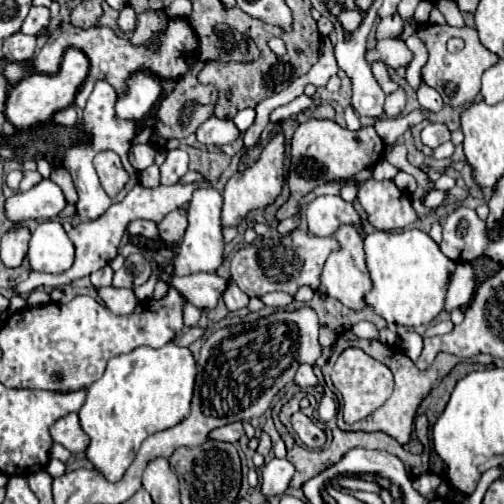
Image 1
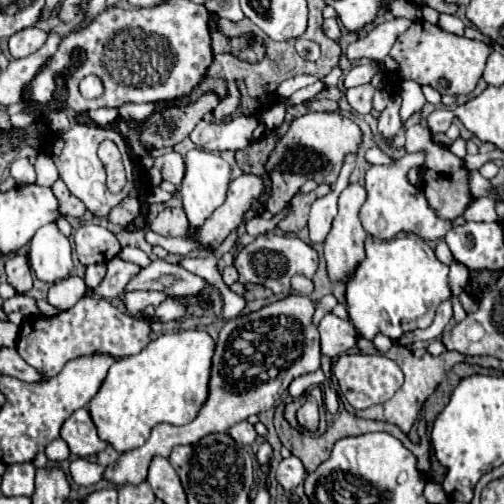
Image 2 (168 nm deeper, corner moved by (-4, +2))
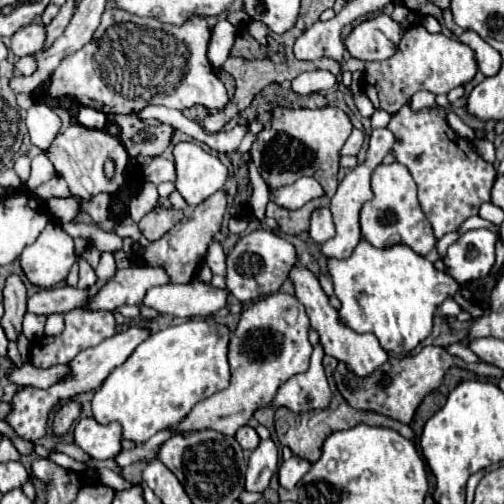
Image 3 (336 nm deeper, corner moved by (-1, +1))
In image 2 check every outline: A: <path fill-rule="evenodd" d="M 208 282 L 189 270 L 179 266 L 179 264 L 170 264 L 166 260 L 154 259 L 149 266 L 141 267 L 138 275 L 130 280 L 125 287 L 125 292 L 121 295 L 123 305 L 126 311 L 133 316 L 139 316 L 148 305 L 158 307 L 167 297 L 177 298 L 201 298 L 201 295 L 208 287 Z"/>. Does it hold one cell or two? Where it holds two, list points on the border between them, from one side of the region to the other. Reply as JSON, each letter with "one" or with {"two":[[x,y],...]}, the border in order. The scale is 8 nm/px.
{"A":{"two":[[125,291],[134,289],[158,290],[167,296]]}}

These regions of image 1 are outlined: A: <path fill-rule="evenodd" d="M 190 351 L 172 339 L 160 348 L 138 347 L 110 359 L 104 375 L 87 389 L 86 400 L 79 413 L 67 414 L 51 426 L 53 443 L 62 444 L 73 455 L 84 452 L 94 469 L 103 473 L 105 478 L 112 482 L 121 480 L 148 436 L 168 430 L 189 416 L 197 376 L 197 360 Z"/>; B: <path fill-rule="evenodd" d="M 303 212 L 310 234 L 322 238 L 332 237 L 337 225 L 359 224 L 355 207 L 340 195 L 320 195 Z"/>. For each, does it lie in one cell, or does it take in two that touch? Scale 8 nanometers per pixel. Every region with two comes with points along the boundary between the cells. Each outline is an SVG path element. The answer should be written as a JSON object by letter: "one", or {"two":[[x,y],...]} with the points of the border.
{"A":{"two":[[79,413],[78,420],[81,429],[89,438],[85,453]]},"B":"one"}

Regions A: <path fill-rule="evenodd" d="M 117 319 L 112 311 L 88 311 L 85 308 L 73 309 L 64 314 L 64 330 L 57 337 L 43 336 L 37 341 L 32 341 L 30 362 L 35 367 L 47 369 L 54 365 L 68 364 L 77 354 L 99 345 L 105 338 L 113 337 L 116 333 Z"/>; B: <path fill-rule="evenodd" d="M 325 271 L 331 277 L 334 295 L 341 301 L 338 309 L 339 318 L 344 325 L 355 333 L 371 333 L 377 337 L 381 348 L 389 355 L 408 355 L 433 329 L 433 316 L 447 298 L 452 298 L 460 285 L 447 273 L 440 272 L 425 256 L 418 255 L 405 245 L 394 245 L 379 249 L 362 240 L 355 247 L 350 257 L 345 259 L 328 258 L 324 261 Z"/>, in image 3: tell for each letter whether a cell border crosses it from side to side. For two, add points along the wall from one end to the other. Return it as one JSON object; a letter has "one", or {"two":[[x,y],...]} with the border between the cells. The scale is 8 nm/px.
{"A":"one","B":"one"}

